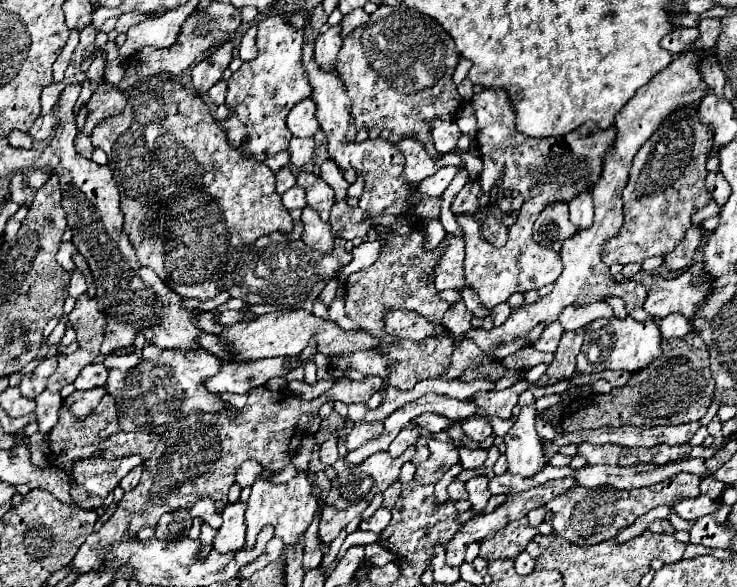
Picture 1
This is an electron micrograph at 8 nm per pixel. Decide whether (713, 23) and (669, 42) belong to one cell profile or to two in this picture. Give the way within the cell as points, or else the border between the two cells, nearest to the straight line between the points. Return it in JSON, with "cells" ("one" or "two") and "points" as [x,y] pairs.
{"cells":"two","points":[[687,52],[688,45],[691,45],[692,41],[695,41],[696,37],[699,37],[699,29],[697,28]]}

